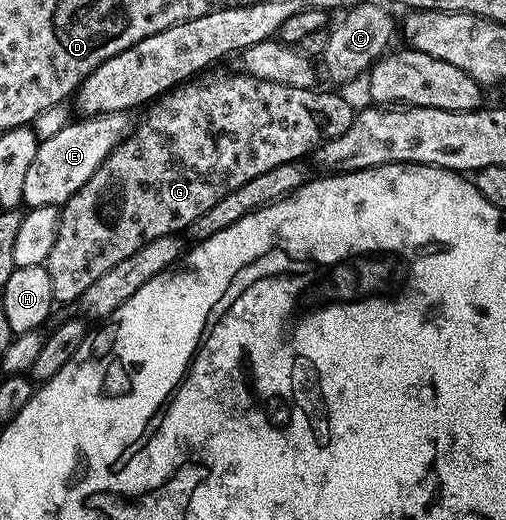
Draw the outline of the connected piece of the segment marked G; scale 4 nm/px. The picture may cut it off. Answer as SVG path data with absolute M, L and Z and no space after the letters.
M248 74L236 75L221 76L218 80L205 80L202 84L194 83L192 86L182 87L180 90L166 95L156 105L158 108L154 112L147 113L145 121L138 128L136 125L135 130L130 131L127 139L119 147L113 149L112 154L99 166L99 170L95 170L95 174L91 174L91 178L87 178L87 182L83 182L83 186L79 186L77 193L67 203L60 205L55 246L51 246L51 254L44 262L47 274L51 274L51 294L58 305L72 305L81 297L83 290L87 290L87 286L91 286L100 276L107 274L107 270L111 270L111 266L123 262L123 258L131 258L131 254L135 254L135 250L139 250L147 242L151 242L155 238L184 233L195 222L195 218L199 218L199 214L211 210L211 206L215 206L215 202L219 202L219 198L223 198L231 190L243 186L243 182L251 182L251 178L256 178L258 174L271 170L271 166L283 166L283 162L305 158L309 151L310 155L322 144L333 140L339 134L343 134L347 130L347 126L351 126L355 108L352 108L343 97L336 96L333 92L317 92L316 87L292 88L260 80Z

